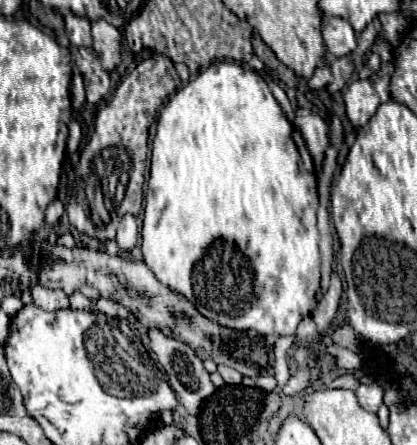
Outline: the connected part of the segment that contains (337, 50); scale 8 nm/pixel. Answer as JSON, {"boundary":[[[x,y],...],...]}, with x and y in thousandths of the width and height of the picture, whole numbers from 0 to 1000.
{"boundary":[[[777,36],[772,85],[777,85],[782,117],[796,121],[801,130],[835,126],[839,117],[854,112],[854,81],[849,81],[849,67],[844,67],[844,58],[839,58],[835,49],[825,49],[820,40]]]}

